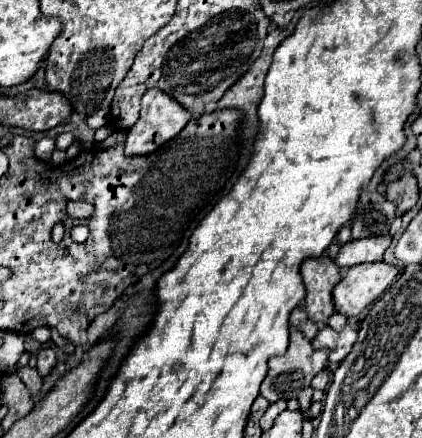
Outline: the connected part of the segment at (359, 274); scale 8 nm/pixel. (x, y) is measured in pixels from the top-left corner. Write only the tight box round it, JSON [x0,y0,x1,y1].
[332,262,398,316]

